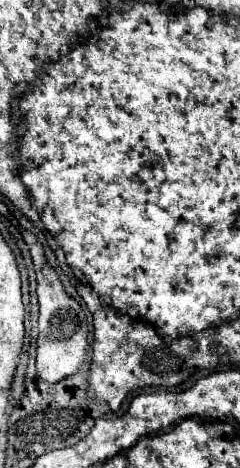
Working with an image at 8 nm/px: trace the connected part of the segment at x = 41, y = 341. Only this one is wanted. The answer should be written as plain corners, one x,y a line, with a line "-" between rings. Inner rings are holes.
20,228
24,242
30,248
34,270
36,270
36,294
38,294
38,304
40,304
40,316
38,316
38,348
36,348
36,370
38,376
44,382
60,382
62,378
74,374
80,370
86,354
86,338
88,338
88,324
86,316
76,300
72,300
64,288
62,282
58,280
58,274
48,266
44,258
44,250
36,236
24,228

